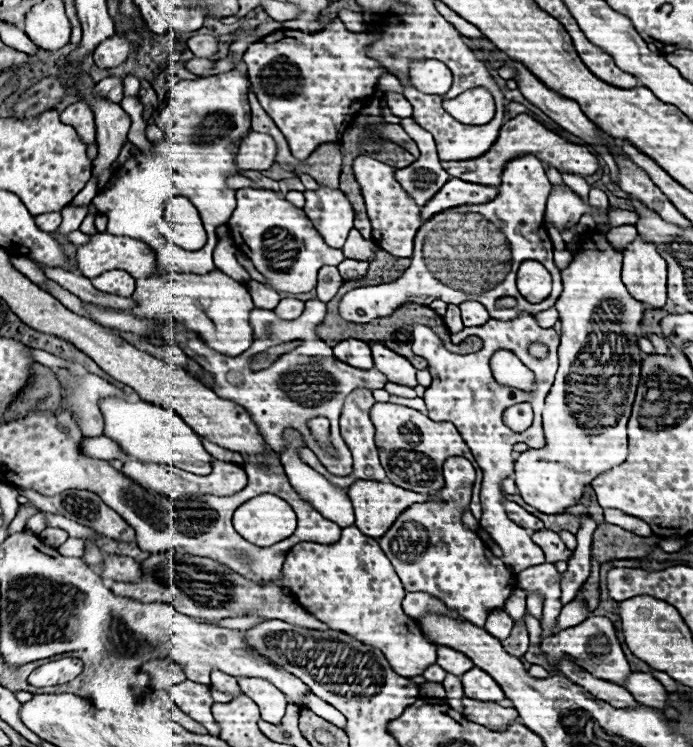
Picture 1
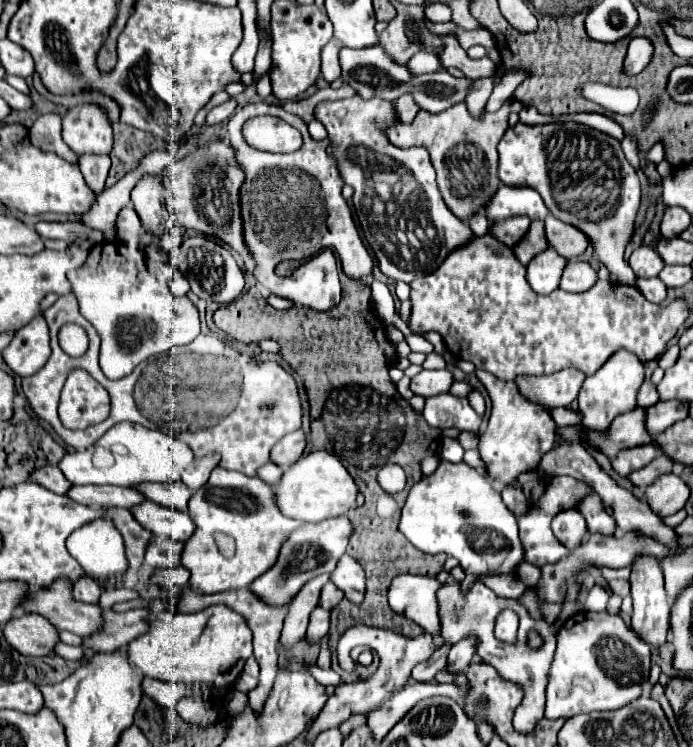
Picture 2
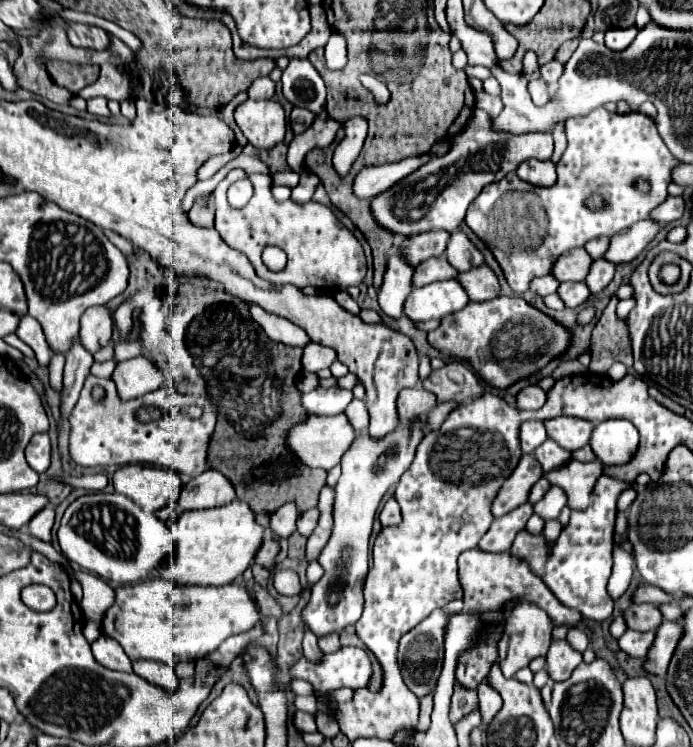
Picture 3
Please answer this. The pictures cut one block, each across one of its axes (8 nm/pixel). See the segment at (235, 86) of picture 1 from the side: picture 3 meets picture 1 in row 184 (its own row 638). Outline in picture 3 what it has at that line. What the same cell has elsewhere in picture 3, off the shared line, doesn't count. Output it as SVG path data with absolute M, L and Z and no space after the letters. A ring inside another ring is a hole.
M152 578L152 580L144 580L144 582L136 582L136 584L124 584L124 586L116 588L116 600L114 600L114 604L106 610L106 616L104 616L104 620L102 620L102 634L108 636L108 638L114 638L114 640L124 648L124 652L128 654L130 660L140 660L140 658L144 658L144 660L156 660L156 662L170 664L170 658L172 658L174 662L178 662L178 660L184 660L184 662L188 662L188 660L198 660L198 658L202 658L202 656L214 652L226 638L254 628L254 626L258 624L258 620L260 620L260 612L258 612L256 604L252 602L252 598L248 596L246 588L240 586L240 584L224 584L224 586L180 586L180 584L162 580L162 578Z

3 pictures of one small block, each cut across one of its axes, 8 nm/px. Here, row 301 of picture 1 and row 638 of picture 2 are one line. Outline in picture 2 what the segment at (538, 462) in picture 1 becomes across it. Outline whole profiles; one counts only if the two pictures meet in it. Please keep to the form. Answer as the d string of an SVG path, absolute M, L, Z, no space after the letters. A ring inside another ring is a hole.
M578 612L568 618L558 632L558 648L550 666L546 686L546 712L544 718L570 718L594 710L618 710L642 696L642 682L650 672L650 646L642 642L618 614L610 612Z

